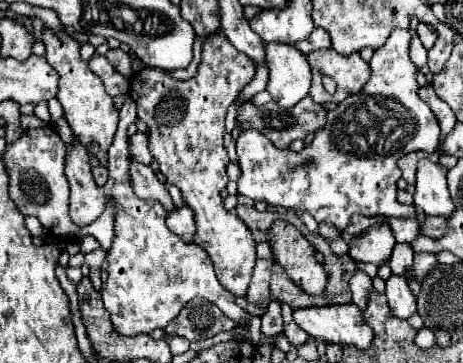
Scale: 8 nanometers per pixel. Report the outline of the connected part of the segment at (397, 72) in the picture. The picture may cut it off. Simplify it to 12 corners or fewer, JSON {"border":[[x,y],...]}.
{"border":[[409,31],[301,153],[247,129],[239,193],[317,223],[413,217],[397,159],[441,129]]}

